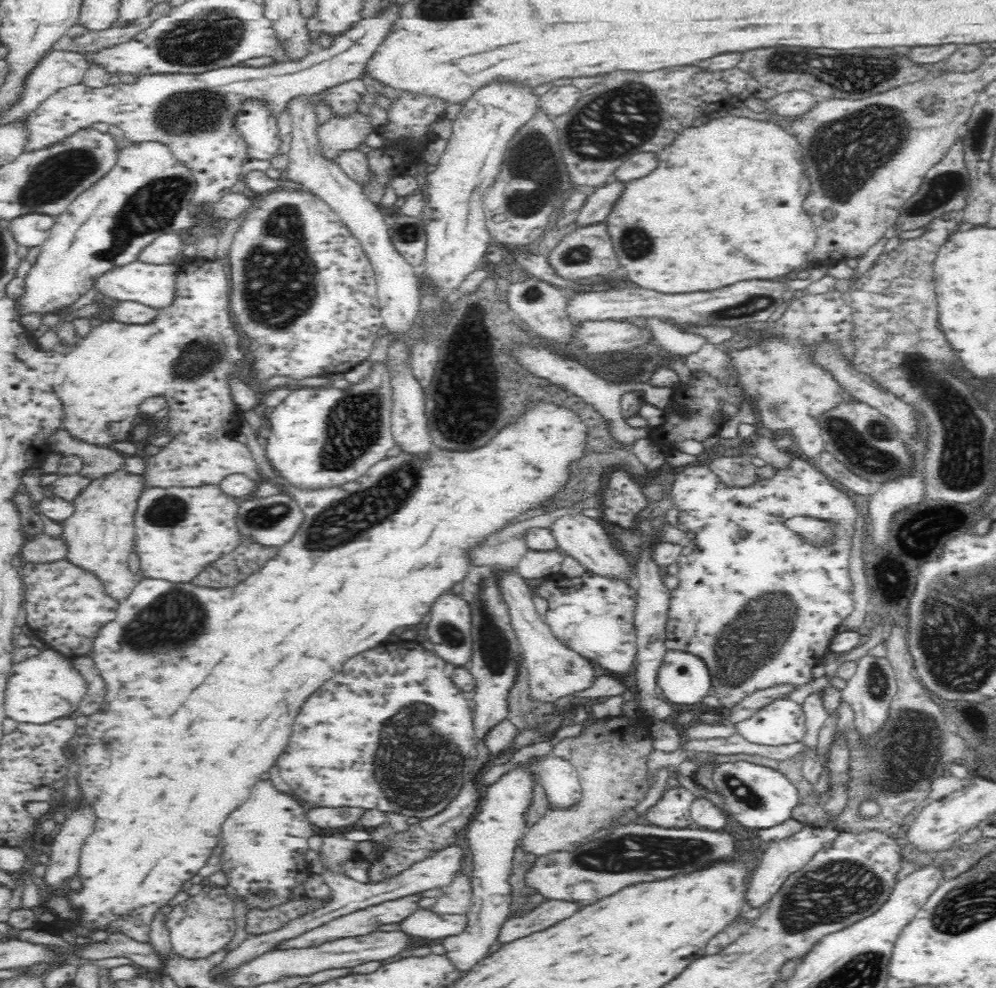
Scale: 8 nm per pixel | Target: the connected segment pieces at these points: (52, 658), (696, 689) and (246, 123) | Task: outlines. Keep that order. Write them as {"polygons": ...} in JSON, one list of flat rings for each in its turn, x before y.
{"polygons":[[[44,650,36,658,28,658,26,662,12,666,12,678,8,678,4,710,10,718,18,722,46,724,56,718,72,714,84,694,86,694,86,680,74,668,72,660,52,650]],[[666,650,656,675,662,696,678,704,696,704,711,698,711,673,704,659,682,652]],[[261,99,245,100,236,116,235,126,245,140,250,159,271,161,285,149,285,132,280,128,279,119,272,117,272,113,264,107]]]}

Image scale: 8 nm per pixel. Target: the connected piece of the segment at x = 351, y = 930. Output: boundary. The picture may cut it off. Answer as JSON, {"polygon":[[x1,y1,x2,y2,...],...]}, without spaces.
{"polygon":[[419,893,408,895,393,901,386,901,365,909,360,909,350,914,339,916,317,926,316,928,307,930,304,934,291,938,290,940,281,942,279,945,284,949,300,948,303,946,314,946,329,940,357,937,363,934,368,934,374,930,391,927,399,923,404,917,414,912,418,905]]}

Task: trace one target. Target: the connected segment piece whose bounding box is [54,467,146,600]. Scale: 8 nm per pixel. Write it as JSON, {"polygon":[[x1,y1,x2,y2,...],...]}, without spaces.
{"polygon":[[127,467,112,474,91,480,90,484,73,500,74,512,54,528,64,541,66,560,88,574,96,576,106,594,114,600,122,600,136,584,134,574,128,570,128,556,134,546,133,523,136,501,146,488,140,474,128,471]]}

